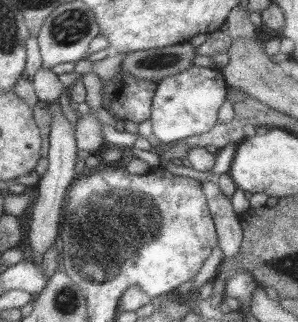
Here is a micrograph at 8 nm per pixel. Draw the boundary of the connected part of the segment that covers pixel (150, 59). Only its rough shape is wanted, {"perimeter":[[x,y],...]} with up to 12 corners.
{"perimeter":[[189,41],[129,51],[121,70],[144,80],[188,70]]}

